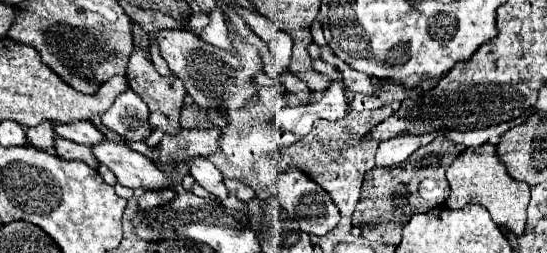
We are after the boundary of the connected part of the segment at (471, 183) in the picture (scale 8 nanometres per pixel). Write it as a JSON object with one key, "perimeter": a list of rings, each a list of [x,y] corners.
{"perimeter":[[[483,144],[479,148],[469,148],[467,152],[459,154],[455,162],[447,168],[447,180],[451,186],[451,196],[445,202],[447,208],[455,210],[467,204],[479,204],[489,210],[493,222],[497,222],[499,228],[507,228],[515,236],[521,236],[525,232],[525,210],[529,204],[531,188],[525,182],[517,182],[507,174],[495,146]]]}

